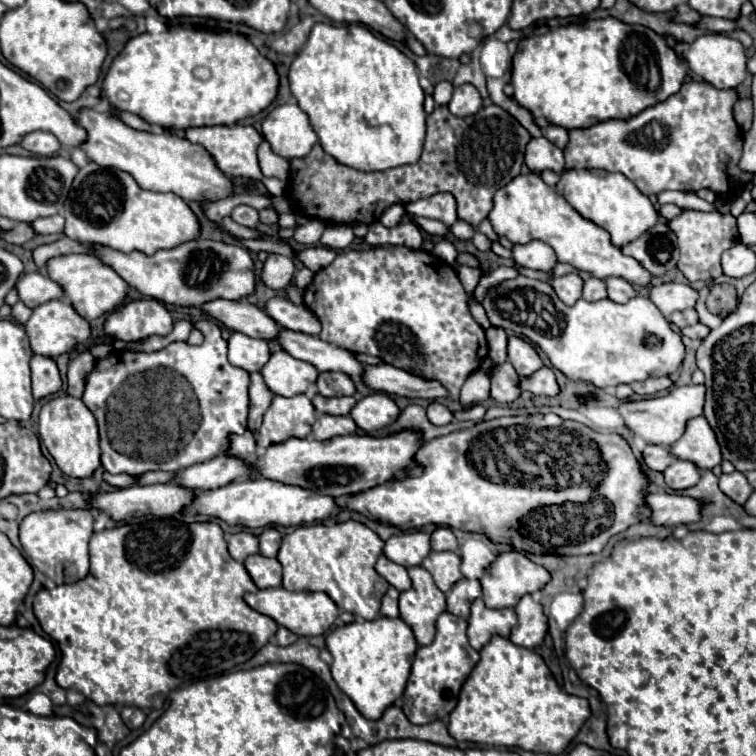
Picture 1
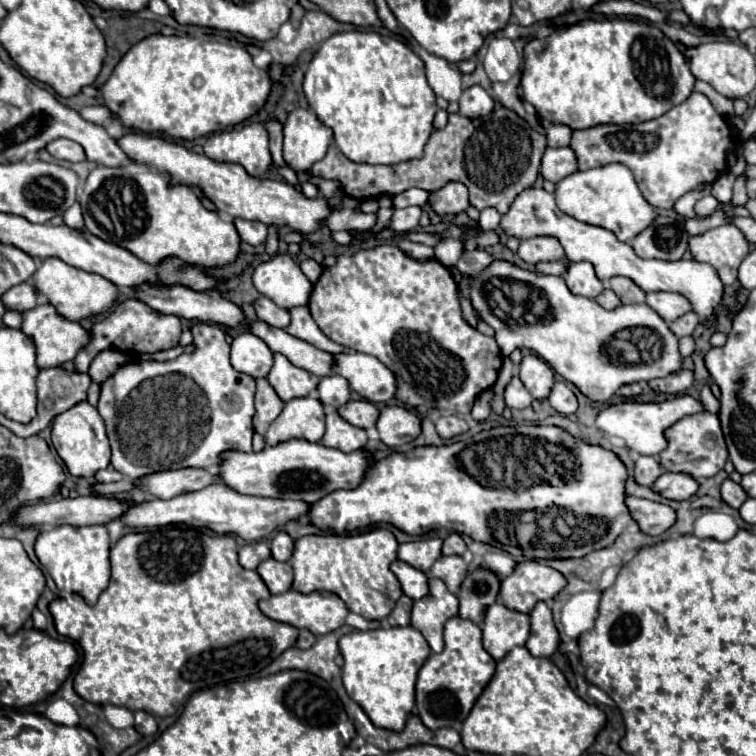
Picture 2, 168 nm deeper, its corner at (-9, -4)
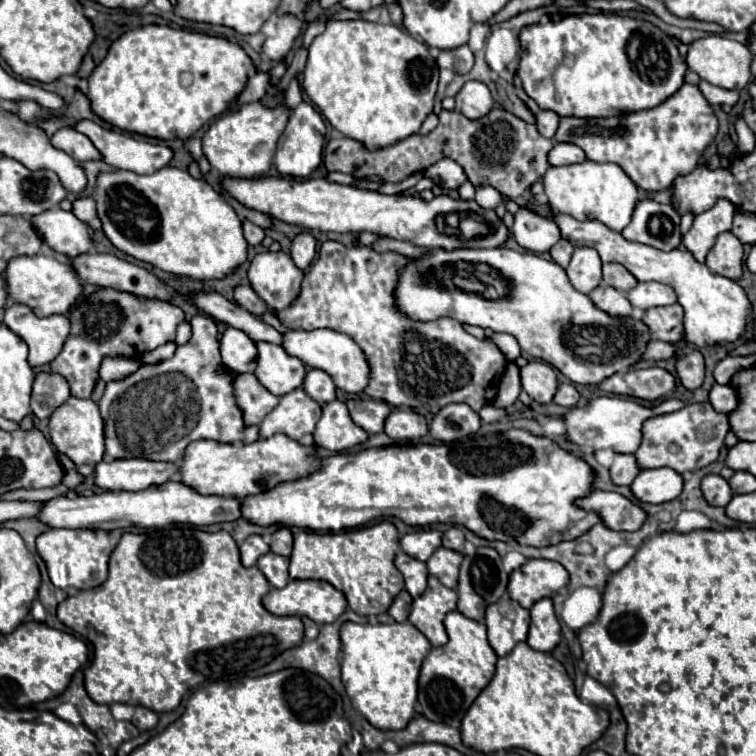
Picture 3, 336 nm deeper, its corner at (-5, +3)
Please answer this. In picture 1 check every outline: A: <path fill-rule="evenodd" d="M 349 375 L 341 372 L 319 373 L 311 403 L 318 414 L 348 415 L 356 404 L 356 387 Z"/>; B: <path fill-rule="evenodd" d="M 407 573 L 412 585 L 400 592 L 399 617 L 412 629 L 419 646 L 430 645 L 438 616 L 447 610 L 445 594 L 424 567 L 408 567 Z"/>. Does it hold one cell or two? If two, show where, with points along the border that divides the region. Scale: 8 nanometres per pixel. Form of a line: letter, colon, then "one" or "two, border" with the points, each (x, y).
A: two, border (315, 391), (324, 396), (352, 396)
B: one

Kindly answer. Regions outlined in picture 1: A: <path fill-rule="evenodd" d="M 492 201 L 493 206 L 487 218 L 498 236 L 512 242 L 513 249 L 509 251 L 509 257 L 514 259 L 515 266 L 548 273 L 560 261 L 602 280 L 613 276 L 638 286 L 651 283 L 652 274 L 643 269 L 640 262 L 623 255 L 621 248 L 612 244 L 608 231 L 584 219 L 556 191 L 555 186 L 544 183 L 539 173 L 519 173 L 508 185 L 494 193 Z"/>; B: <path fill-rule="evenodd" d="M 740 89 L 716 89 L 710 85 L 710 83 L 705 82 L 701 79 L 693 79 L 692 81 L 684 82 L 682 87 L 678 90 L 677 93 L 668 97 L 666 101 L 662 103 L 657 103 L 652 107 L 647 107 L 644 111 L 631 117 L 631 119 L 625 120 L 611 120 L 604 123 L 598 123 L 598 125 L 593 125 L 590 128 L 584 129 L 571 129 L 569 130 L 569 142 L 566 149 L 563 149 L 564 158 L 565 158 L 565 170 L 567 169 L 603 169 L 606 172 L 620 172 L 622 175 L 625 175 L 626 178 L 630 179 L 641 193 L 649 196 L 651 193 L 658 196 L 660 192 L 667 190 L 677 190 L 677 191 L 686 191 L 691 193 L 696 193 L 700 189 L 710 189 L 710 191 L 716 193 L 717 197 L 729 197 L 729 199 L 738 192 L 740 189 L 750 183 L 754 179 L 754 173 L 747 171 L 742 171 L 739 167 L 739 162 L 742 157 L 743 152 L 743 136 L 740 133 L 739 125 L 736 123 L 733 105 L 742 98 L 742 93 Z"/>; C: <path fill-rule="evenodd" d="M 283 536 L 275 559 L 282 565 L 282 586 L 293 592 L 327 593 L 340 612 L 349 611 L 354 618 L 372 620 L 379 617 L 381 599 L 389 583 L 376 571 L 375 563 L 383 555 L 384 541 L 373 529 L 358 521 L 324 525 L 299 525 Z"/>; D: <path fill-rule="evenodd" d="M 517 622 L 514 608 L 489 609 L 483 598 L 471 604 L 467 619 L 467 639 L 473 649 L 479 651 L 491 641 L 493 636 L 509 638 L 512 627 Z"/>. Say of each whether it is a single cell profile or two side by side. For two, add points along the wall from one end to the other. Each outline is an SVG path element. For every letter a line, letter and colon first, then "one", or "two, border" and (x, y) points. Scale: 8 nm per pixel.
A: two, border (513, 245), (524, 244), (529, 240), (541, 240), (554, 251), (558, 260)
B: one
C: one
D: one

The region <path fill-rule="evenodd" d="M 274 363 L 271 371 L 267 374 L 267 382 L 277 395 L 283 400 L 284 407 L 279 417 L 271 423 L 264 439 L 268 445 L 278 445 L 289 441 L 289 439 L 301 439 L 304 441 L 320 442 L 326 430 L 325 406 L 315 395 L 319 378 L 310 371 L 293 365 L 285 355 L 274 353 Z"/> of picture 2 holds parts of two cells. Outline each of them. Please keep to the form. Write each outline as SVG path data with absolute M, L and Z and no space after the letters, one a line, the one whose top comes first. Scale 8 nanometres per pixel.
M274 353L274 363L267 374L267 382L283 402L315 395L319 378L310 371L293 365L285 355Z
M317 395L284 402L283 411L264 434L266 444L275 446L289 439L320 442L326 430L324 408Z

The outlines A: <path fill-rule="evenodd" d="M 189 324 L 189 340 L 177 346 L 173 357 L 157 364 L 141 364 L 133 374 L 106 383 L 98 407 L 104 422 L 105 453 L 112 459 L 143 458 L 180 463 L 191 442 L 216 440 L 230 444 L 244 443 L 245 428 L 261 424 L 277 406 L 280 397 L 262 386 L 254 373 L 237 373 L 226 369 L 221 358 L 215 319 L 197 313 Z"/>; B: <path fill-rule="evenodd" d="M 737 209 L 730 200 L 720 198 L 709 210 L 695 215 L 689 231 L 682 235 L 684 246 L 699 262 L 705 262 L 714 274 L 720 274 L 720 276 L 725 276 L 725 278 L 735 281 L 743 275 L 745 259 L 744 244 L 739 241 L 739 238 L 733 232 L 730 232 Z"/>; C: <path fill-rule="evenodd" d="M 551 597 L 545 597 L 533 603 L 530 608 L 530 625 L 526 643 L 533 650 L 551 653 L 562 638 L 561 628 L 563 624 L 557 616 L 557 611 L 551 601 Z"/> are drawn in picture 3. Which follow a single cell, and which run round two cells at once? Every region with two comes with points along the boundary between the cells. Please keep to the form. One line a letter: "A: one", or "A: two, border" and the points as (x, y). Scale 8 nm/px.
A: two, border (238, 373), (232, 382), (232, 388), (236, 401), (242, 411), (242, 421), (245, 427)
B: two, border (729, 231), (721, 231), (716, 236), (714, 242), (704, 255), (704, 261)
C: one

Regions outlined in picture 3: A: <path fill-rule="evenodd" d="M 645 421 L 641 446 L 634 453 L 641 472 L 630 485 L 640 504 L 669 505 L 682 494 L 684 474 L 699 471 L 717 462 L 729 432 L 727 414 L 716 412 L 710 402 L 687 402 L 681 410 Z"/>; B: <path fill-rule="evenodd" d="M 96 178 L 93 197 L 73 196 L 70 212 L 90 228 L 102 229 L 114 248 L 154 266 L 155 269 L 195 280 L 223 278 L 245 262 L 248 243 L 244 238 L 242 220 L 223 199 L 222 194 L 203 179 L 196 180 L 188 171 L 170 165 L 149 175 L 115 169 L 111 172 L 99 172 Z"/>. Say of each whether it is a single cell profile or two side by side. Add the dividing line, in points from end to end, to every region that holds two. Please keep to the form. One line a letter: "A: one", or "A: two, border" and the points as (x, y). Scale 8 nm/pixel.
A: two, border (641, 469), (667, 466), (683, 476)
B: two, border (92, 197), (96, 216), (102, 228)

